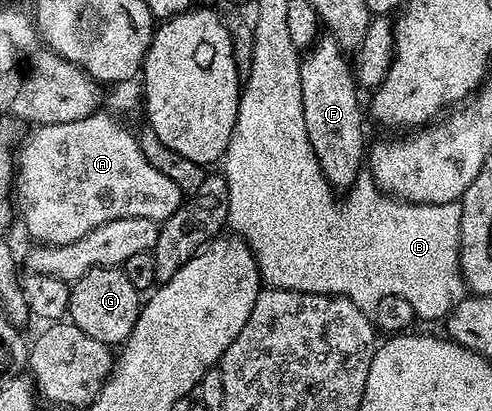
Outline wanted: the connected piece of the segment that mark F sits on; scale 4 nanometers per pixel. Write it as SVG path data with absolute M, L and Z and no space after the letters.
M321 36L308 47L306 53L300 60L300 79L302 80L302 120L306 120L306 136L310 136L310 148L314 148L314 156L318 156L318 164L322 168L322 172L326 176L328 183L332 185L333 190L337 192L346 192L356 183L356 177L361 174L366 166L366 142L364 146L364 118L366 122L366 114L360 111L360 98L358 87L356 84L356 76L353 67L350 65L349 55L339 46L330 36Z

